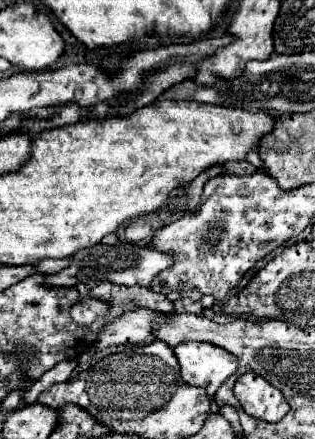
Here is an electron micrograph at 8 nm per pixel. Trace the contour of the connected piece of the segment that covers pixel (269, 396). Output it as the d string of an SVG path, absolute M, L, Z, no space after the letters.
M251 372L251 416L265 422L279 422L289 412L283 394L265 378Z

